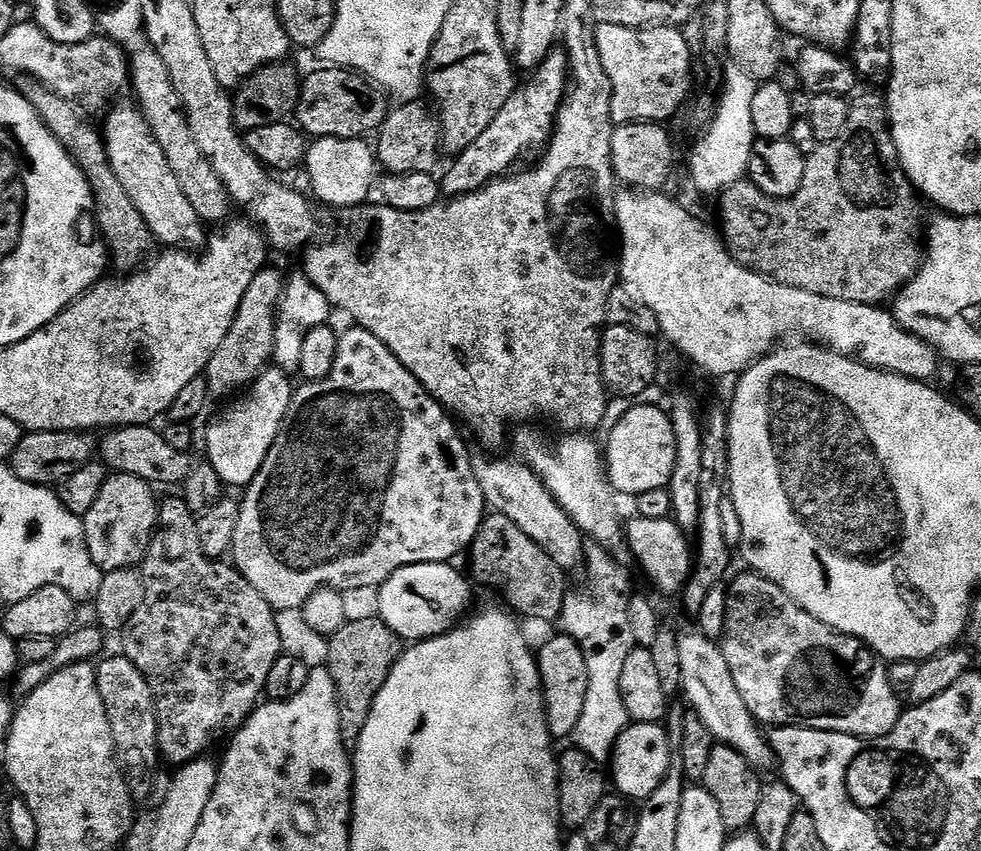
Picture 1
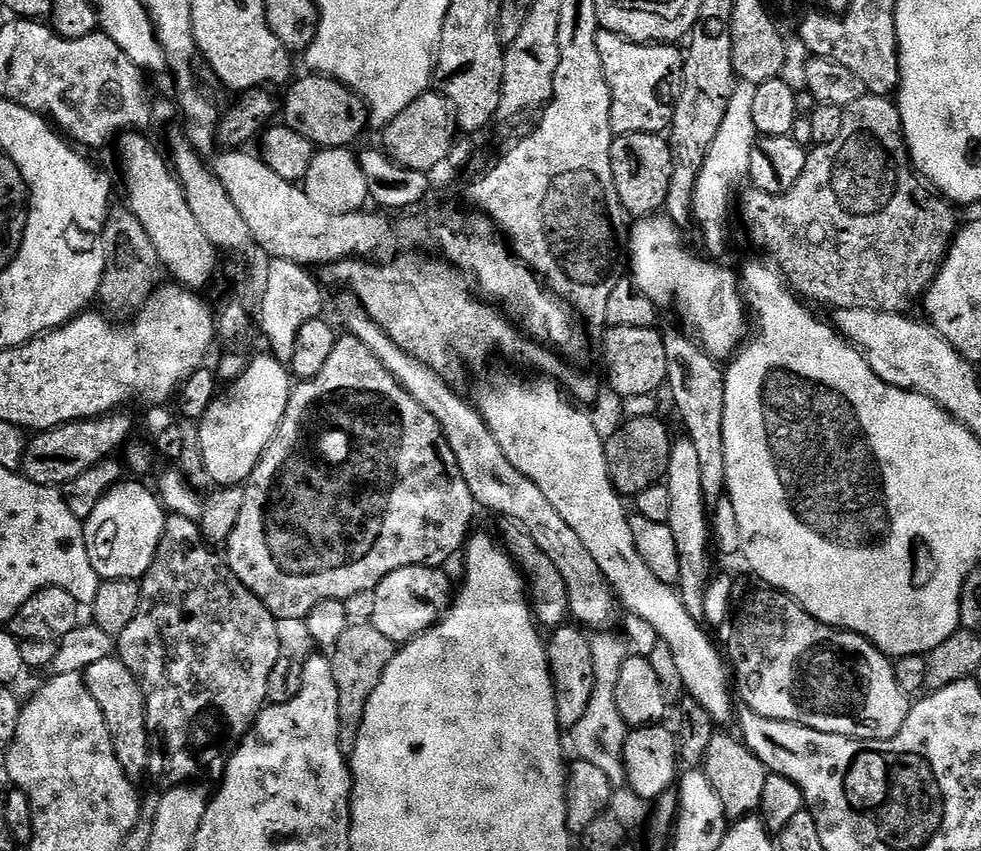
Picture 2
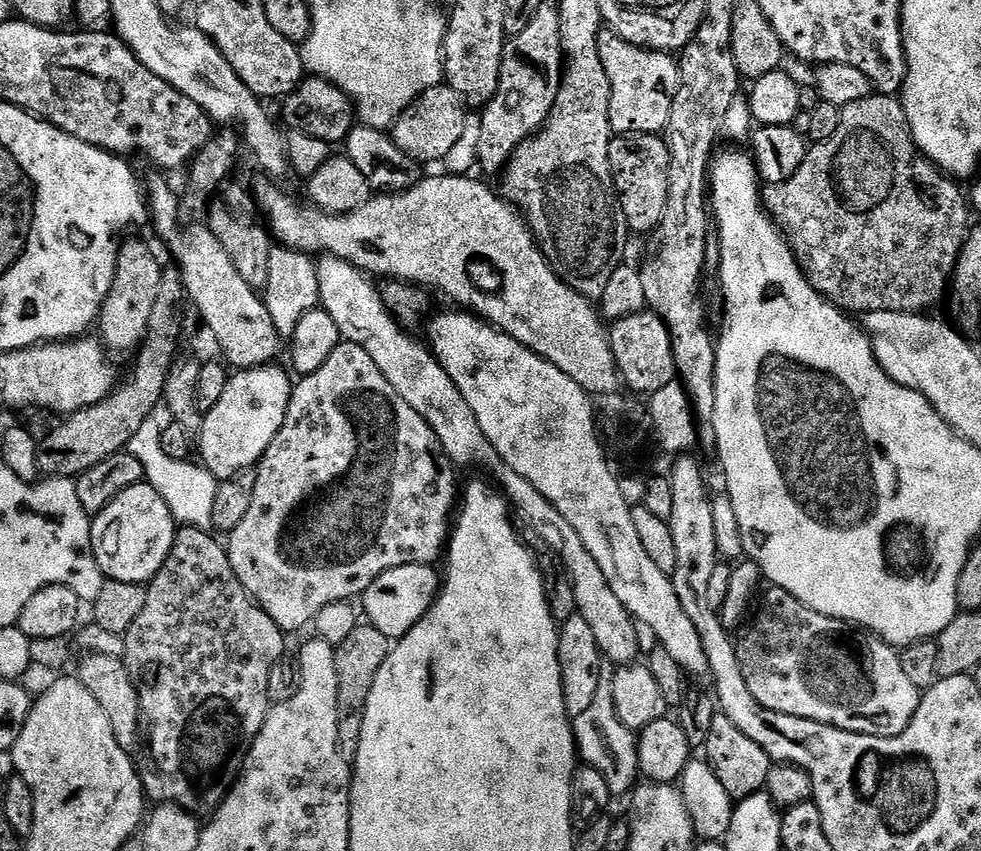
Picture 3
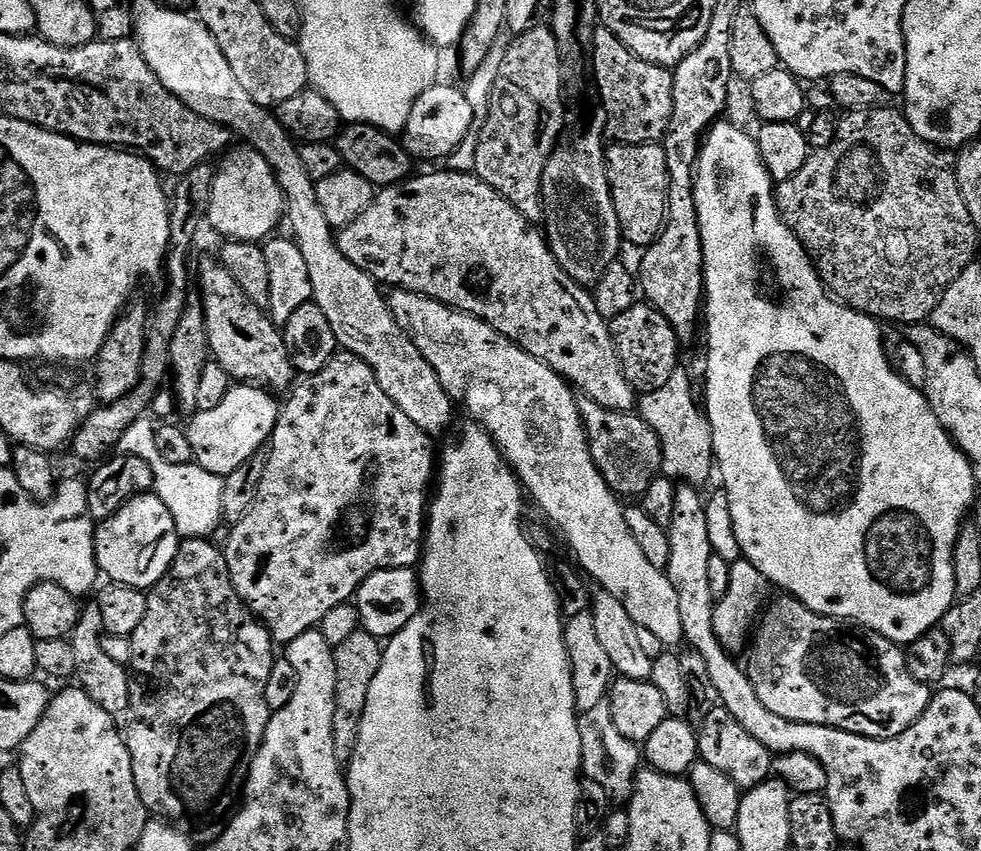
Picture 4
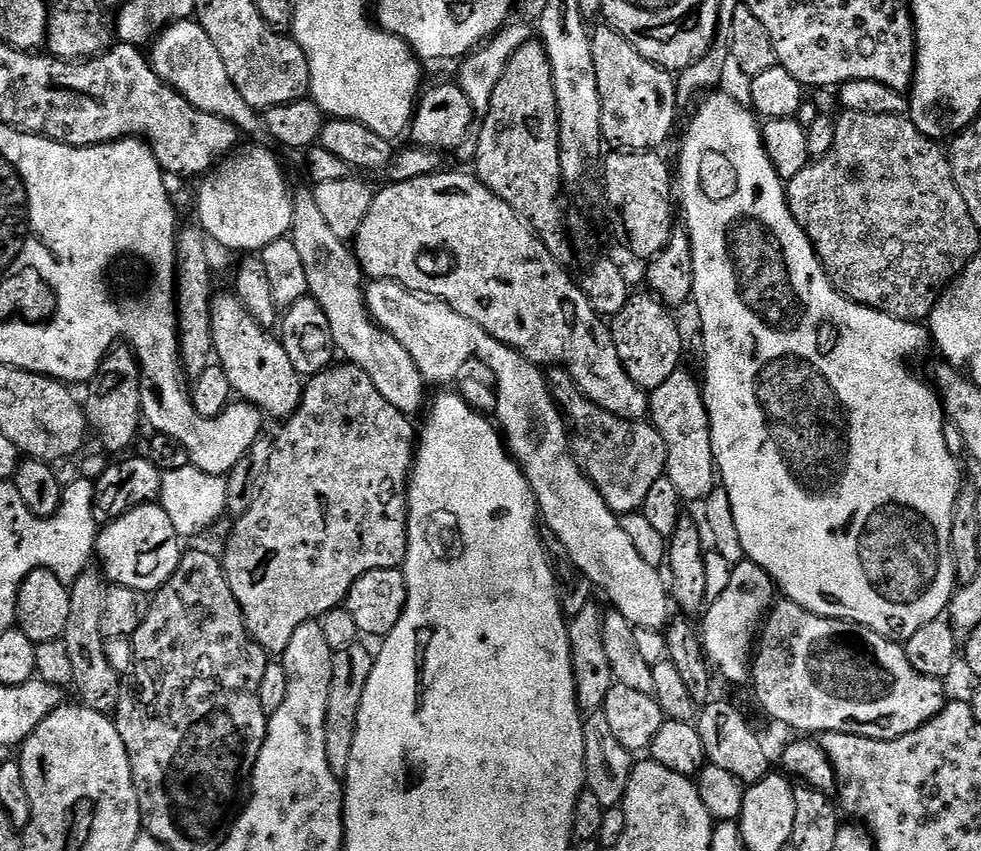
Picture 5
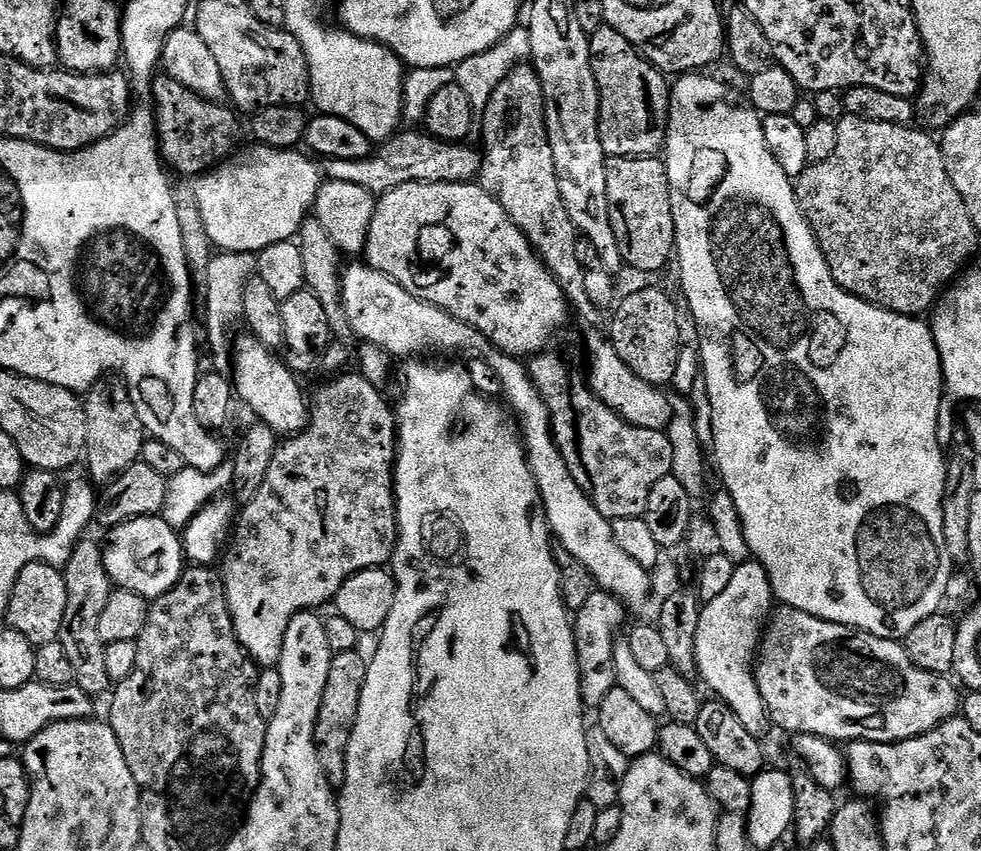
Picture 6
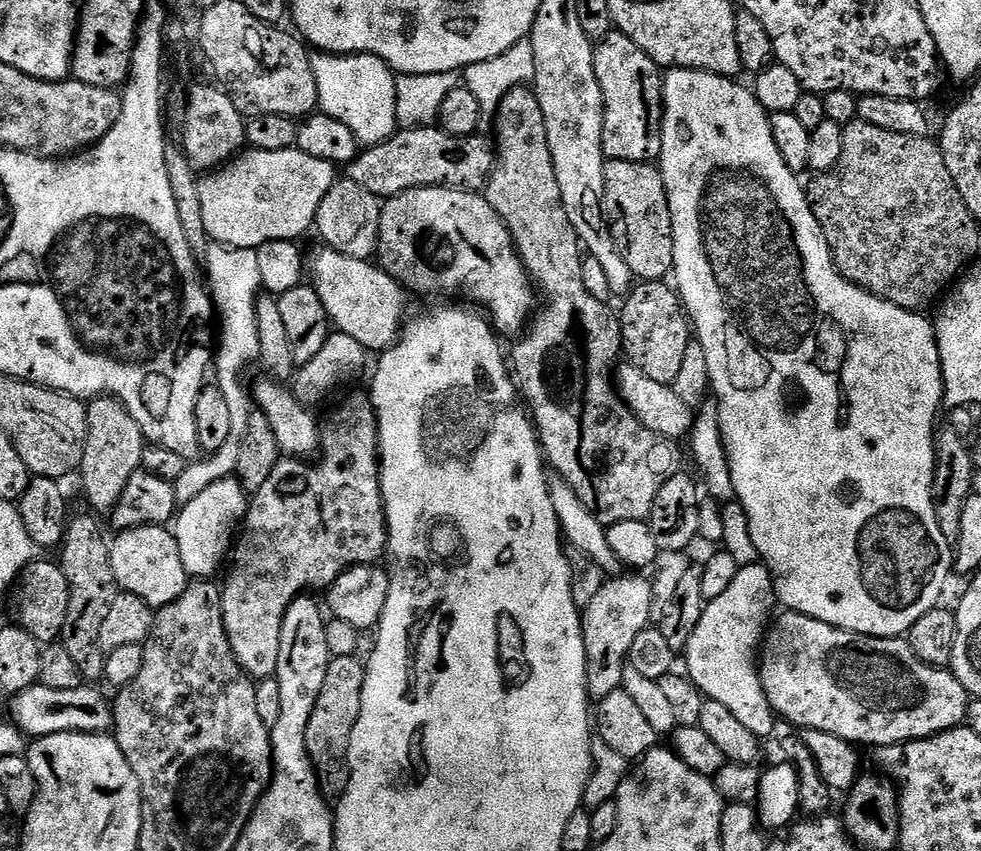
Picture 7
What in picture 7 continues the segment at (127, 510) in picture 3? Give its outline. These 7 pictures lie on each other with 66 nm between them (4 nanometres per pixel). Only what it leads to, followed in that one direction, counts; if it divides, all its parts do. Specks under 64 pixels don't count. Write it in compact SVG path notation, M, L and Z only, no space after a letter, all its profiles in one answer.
M151 524L119 533L111 541L108 553L114 566L114 578L123 591L138 594L154 610L174 602L190 583L188 571L182 566L175 535L167 527Z

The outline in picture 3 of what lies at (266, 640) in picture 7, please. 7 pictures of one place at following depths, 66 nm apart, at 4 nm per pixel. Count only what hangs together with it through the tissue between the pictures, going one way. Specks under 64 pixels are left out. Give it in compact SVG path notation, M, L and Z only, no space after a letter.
M342 342L326 358L322 370L297 379L292 389L292 397L286 410L286 418L274 434L274 442L264 451L264 456L255 465L257 481L250 508L226 540L230 566L238 576L238 582L251 594L252 599L260 605L270 618L285 634L296 632L313 623L322 606L330 606L330 602L351 601L363 597L365 590L386 570L394 570L398 566L414 566L415 564L435 565L443 557L450 535L450 525L454 520L454 509L458 504L458 488L456 492L457 465L446 454L442 442L438 442L438 434L408 402L386 382L386 374L374 366L374 358L362 350L362 346Z

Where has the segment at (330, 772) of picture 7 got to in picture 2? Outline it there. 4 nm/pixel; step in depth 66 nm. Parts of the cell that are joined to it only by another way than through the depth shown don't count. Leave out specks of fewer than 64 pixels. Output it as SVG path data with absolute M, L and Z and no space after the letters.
M353 623L344 631L342 638L338 638L336 647L331 649L332 677L334 678L334 686L338 688L340 749L346 758L351 757L352 752L356 749L368 699L370 694L374 694L374 690L388 665L389 657L384 656L385 644L384 637L378 634L378 630L373 628L371 623Z

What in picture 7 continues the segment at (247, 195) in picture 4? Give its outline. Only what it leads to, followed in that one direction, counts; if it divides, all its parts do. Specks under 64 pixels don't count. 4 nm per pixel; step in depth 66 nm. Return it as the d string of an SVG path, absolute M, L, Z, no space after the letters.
M297 148L282 151L247 149L239 153L220 169L205 175L199 181L202 216L209 239L233 250L255 250L268 241L301 239L302 234L311 231L322 198L332 189L338 178L336 171L336 166L330 161L313 158Z

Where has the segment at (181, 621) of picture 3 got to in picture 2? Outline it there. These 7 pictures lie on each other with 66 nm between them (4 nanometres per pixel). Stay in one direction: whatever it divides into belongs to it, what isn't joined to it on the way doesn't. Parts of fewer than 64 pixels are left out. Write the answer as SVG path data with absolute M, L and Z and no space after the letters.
M169 515L164 521L164 533L158 542L158 552L154 554L154 562L148 573L144 575L144 579L138 584L140 590L138 610L134 614L130 626L126 626L126 630L122 630L115 641L118 659L132 671L134 678L144 691L144 701L148 707L148 722L151 731L155 735L156 732L160 735L160 744L164 747L165 754L168 755L168 761L164 764L164 772L172 779L172 782L204 782L200 780L218 782L222 779L228 759L232 757L236 747L243 742L244 735L252 729L253 724L260 716L260 711L268 704L266 686L270 682L270 673L274 670L274 662L278 662L282 655L279 628L281 625L278 623L277 617L273 616L272 611L232 573L227 559L221 553L219 556L216 552L219 551L213 550L205 543L202 529L197 521Z

